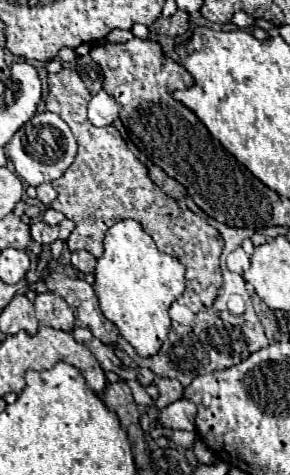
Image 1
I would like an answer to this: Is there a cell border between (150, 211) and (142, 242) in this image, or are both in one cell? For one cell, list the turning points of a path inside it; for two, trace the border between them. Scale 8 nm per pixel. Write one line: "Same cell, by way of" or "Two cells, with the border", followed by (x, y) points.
Two cells, with the border (104, 252), (103, 242), (106, 231), (118, 223), (118, 221), (135, 219), (142, 224), (144, 231), (154, 239), (160, 251), (179, 258)

